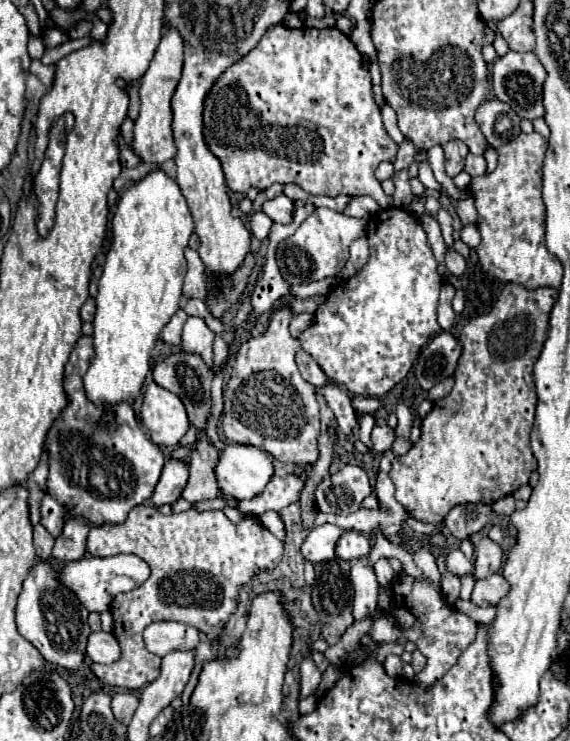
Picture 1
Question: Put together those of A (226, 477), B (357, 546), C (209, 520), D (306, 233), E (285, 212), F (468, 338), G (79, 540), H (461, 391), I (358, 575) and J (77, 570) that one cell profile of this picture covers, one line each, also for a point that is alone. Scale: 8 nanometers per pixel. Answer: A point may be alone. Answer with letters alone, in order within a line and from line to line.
A
B
C
D
E
F H
G
I
J

